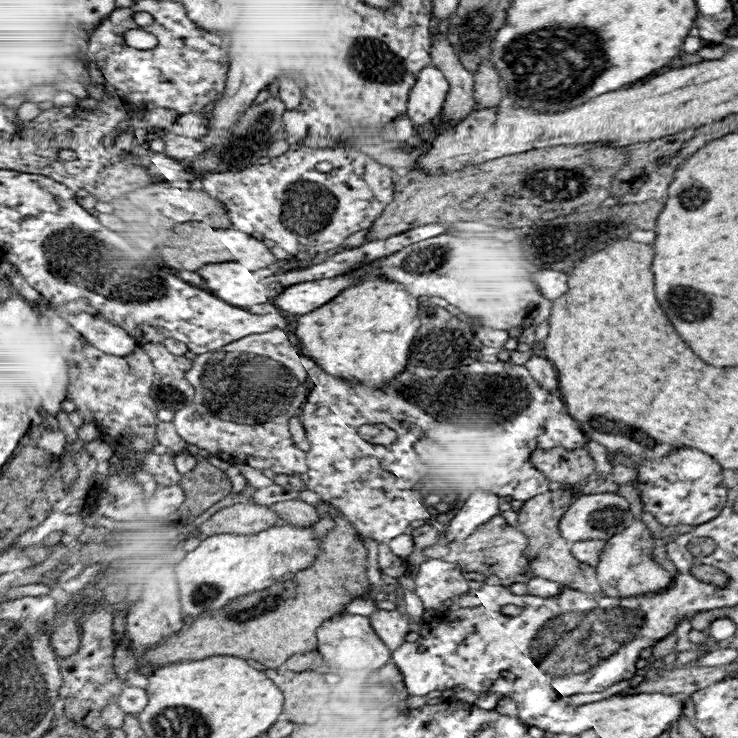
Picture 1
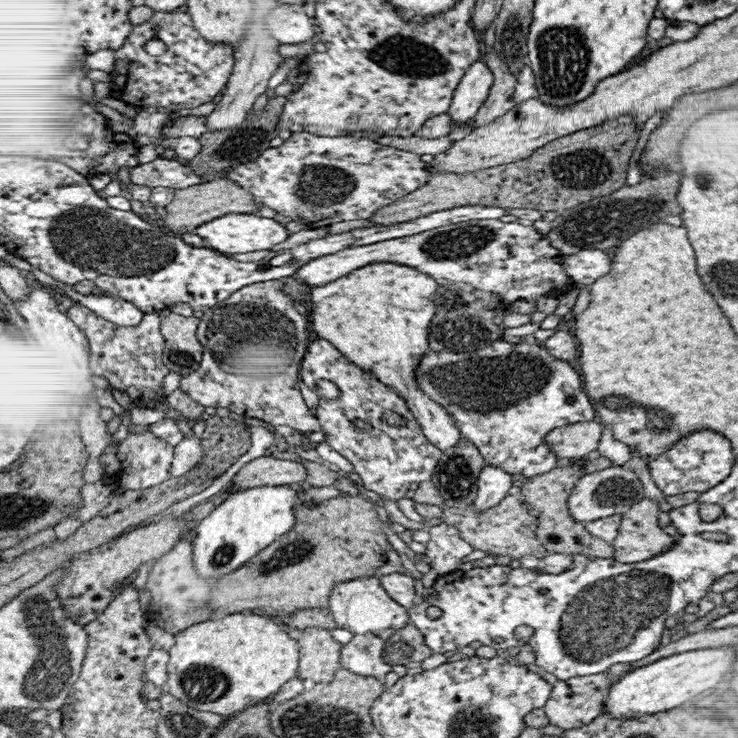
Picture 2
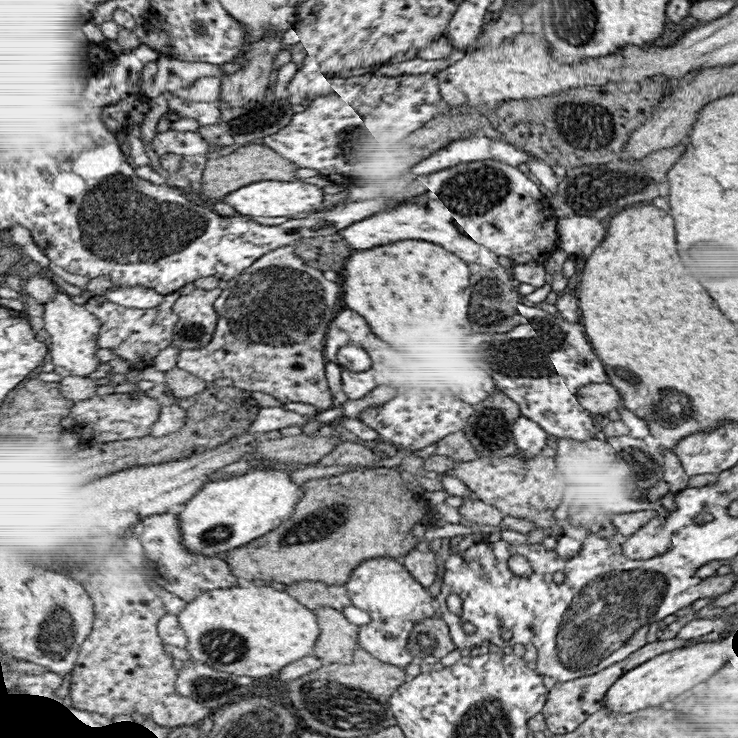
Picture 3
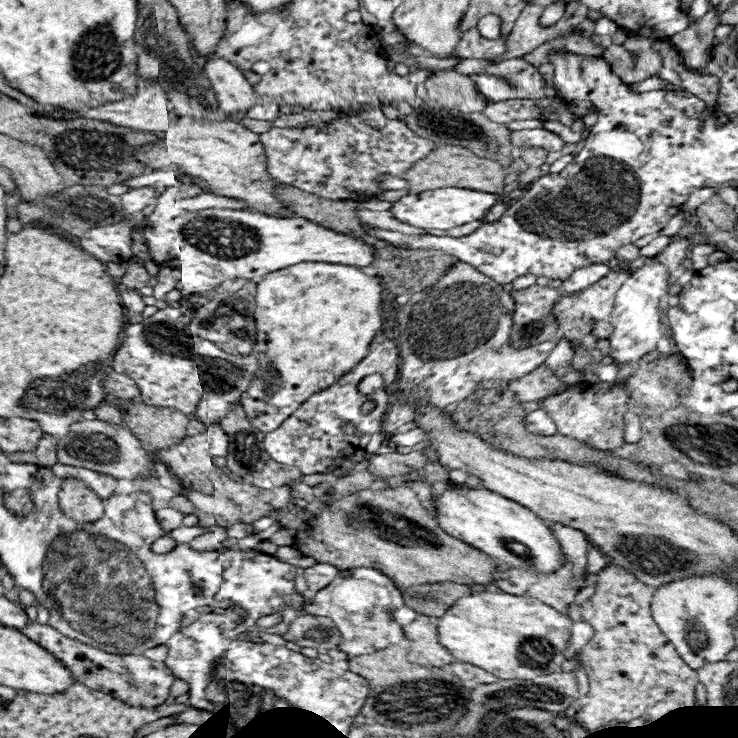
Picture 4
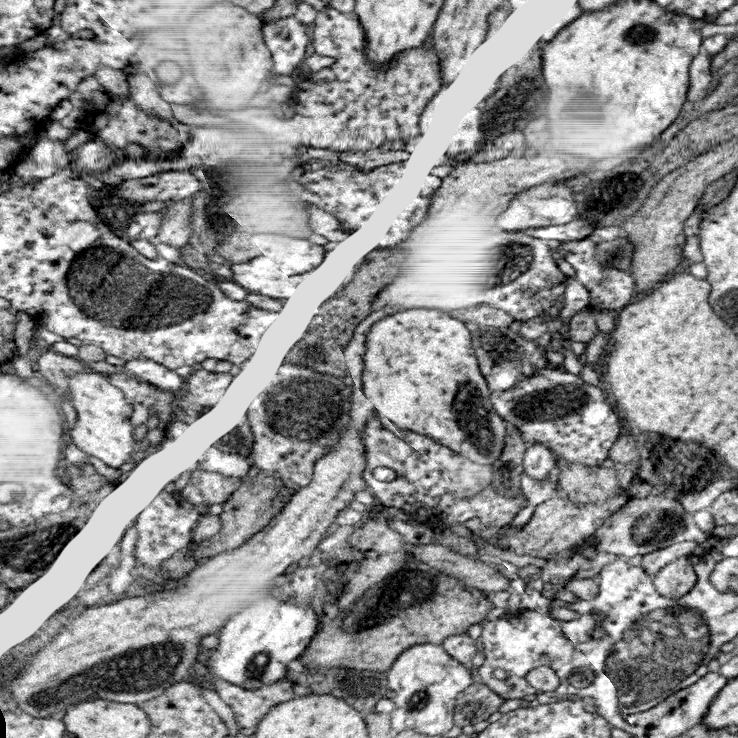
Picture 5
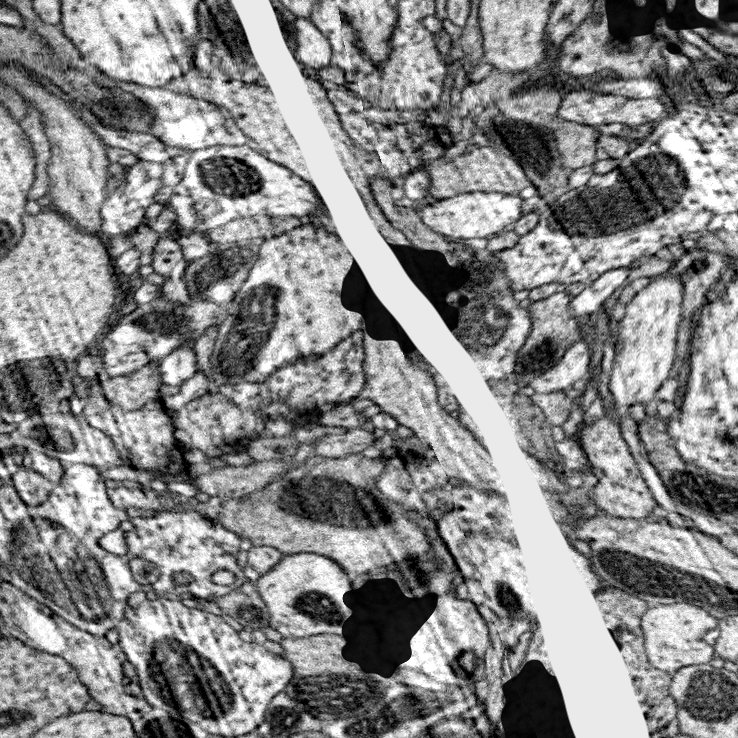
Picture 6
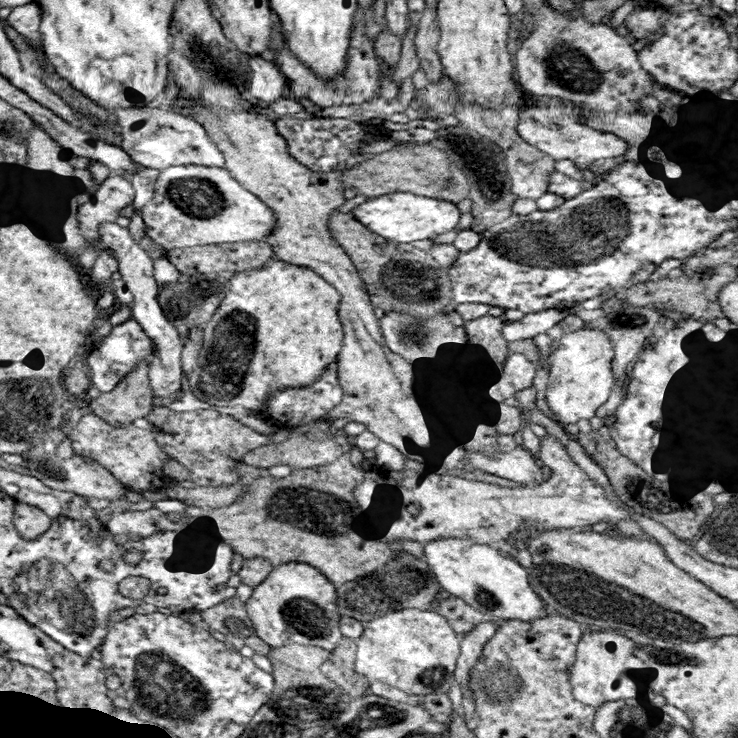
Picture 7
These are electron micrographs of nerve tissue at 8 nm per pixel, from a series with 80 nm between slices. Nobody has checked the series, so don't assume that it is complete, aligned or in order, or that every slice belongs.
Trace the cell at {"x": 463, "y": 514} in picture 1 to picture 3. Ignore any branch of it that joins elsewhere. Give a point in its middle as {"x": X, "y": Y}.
{"x": 529, "y": 438}

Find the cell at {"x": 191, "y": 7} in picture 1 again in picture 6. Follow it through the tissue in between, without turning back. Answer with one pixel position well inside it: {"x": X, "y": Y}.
{"x": 514, "y": 7}

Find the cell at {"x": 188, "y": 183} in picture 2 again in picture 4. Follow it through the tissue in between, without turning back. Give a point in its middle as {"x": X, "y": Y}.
{"x": 543, "y": 138}

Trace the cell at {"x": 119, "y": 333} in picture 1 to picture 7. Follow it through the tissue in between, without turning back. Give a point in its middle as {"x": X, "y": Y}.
{"x": 527, "y": 327}

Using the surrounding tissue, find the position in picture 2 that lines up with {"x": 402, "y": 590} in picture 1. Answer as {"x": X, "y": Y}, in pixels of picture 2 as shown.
{"x": 410, "y": 552}

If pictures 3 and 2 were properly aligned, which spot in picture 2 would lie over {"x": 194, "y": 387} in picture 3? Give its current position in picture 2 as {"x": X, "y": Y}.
{"x": 197, "y": 416}

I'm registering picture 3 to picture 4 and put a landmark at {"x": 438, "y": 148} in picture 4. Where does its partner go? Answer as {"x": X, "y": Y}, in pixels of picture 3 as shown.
{"x": 268, "y": 144}

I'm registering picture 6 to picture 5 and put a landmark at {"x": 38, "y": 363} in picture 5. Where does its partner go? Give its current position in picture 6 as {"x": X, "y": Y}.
{"x": 722, "y": 259}

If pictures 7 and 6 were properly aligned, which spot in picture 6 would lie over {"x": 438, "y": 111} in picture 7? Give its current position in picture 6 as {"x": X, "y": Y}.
{"x": 485, "y": 111}

